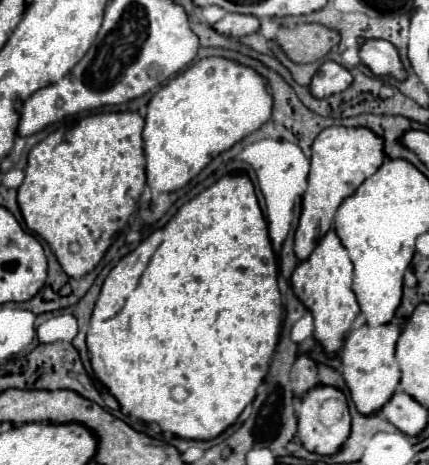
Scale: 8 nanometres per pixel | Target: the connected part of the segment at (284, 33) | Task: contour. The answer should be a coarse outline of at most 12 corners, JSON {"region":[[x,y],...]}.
{"region":[[321,23],[281,27],[277,43],[295,63],[325,57],[341,35]]}

